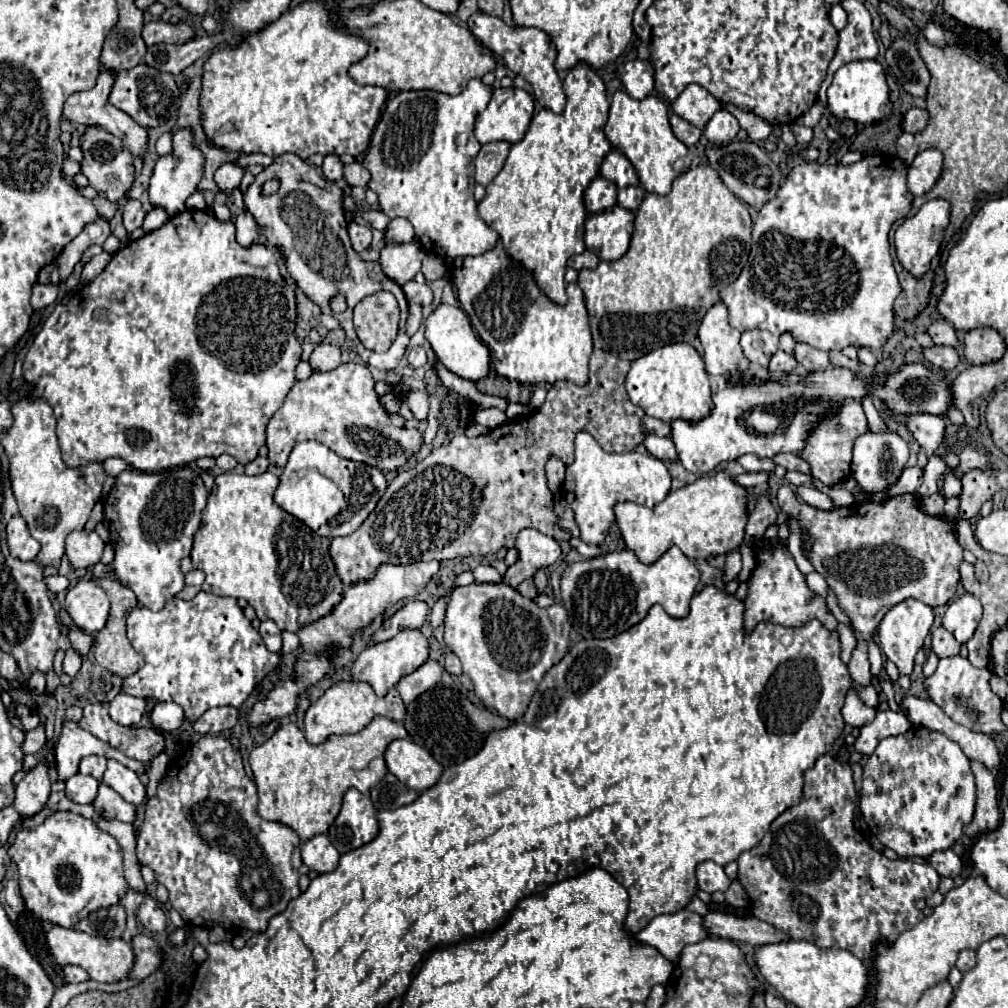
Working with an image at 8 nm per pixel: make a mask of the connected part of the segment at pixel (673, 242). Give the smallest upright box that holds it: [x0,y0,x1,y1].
[578,164,752,360]

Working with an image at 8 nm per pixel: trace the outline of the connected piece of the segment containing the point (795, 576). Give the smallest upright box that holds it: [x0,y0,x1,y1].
[744,538,838,634]

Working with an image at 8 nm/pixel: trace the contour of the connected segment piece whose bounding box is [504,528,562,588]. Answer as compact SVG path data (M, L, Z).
M526 528L518 534L516 550L520 552L520 558L504 574L504 582L512 588L516 588L524 578L530 578L538 568L552 566L562 554L560 544L554 538L548 538L534 528Z

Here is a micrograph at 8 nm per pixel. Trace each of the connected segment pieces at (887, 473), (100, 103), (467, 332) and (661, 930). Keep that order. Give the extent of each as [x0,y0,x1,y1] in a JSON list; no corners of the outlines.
[[852,430,908,492],[64,70,148,156],[424,304,490,382],[634,910,706,964]]

